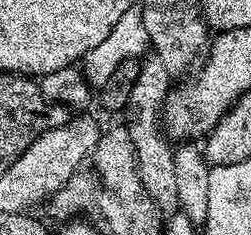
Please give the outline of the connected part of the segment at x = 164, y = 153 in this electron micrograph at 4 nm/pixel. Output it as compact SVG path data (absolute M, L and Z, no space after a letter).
M151 54L142 61L141 72L137 82L133 84L132 92L125 102L127 121L125 127L131 135L135 147L135 161L141 182L147 188L147 193L155 199L157 206L167 214L174 213L179 208L177 196L177 170L175 169L175 153L172 141L163 131L163 103L173 87L173 77L165 70L165 62Z

